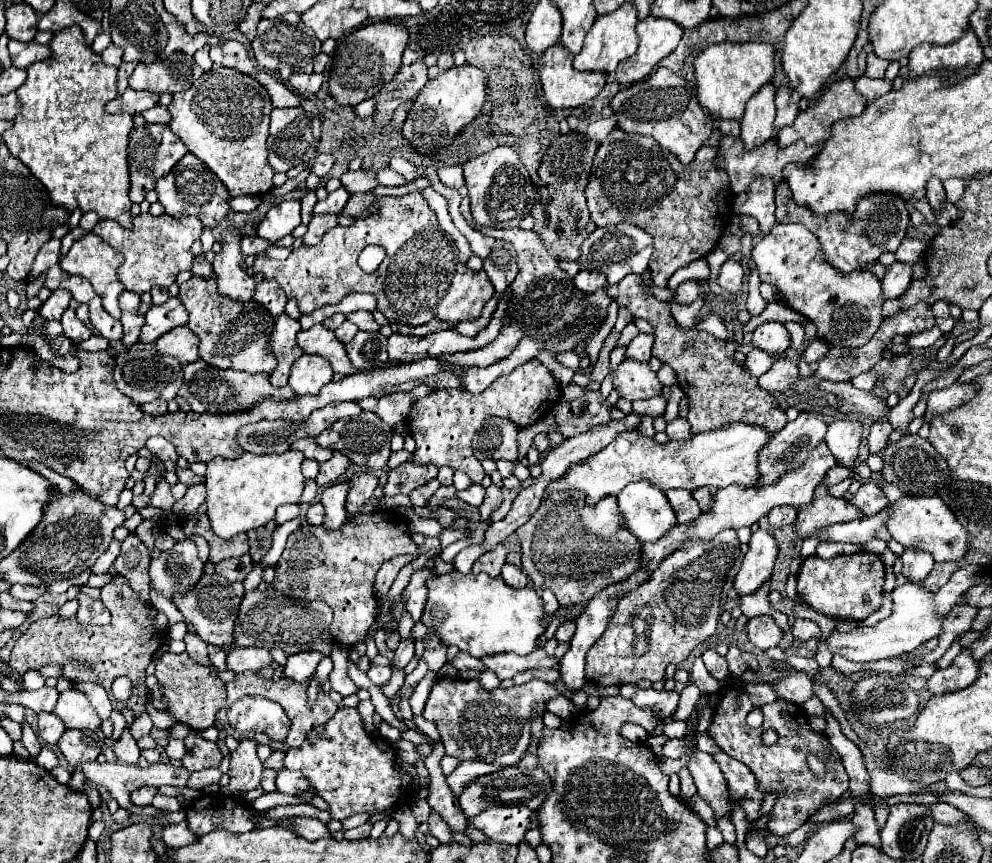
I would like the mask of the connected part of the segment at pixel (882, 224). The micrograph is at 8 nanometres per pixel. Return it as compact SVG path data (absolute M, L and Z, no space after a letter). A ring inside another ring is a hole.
M786 181L776 185L776 221L780 223L802 223L814 235L818 235L826 259L836 265L842 273L850 273L856 269L864 269L868 263L876 261L884 251L896 251L900 241L906 237L910 225L910 213L906 201L894 193L874 193L864 195L856 203L854 215L844 215L842 211L834 215L816 215L806 205L796 205Z

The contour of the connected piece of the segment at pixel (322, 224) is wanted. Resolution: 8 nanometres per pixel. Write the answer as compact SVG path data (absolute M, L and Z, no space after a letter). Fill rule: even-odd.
M336 214L330 215L316 215L312 221L310 221L310 225L308 225L308 233L304 235L304 245L316 245L322 237L324 237L324 233L328 231L328 229L332 229L339 224L339 216Z

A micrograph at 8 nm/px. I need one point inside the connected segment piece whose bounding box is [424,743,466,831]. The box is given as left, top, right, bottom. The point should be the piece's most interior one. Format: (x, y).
(441, 799)

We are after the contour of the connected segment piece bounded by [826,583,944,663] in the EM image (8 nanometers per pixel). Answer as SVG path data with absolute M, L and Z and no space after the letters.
M908 583L908 585L896 587L892 591L892 599L894 599L892 615L882 619L878 625L858 627L848 633L834 631L826 639L826 645L830 647L832 655L842 655L844 659L856 661L856 663L874 663L880 659L912 653L920 643L940 635L944 617L934 613L934 593L930 593L926 587L922 587L922 583Z

